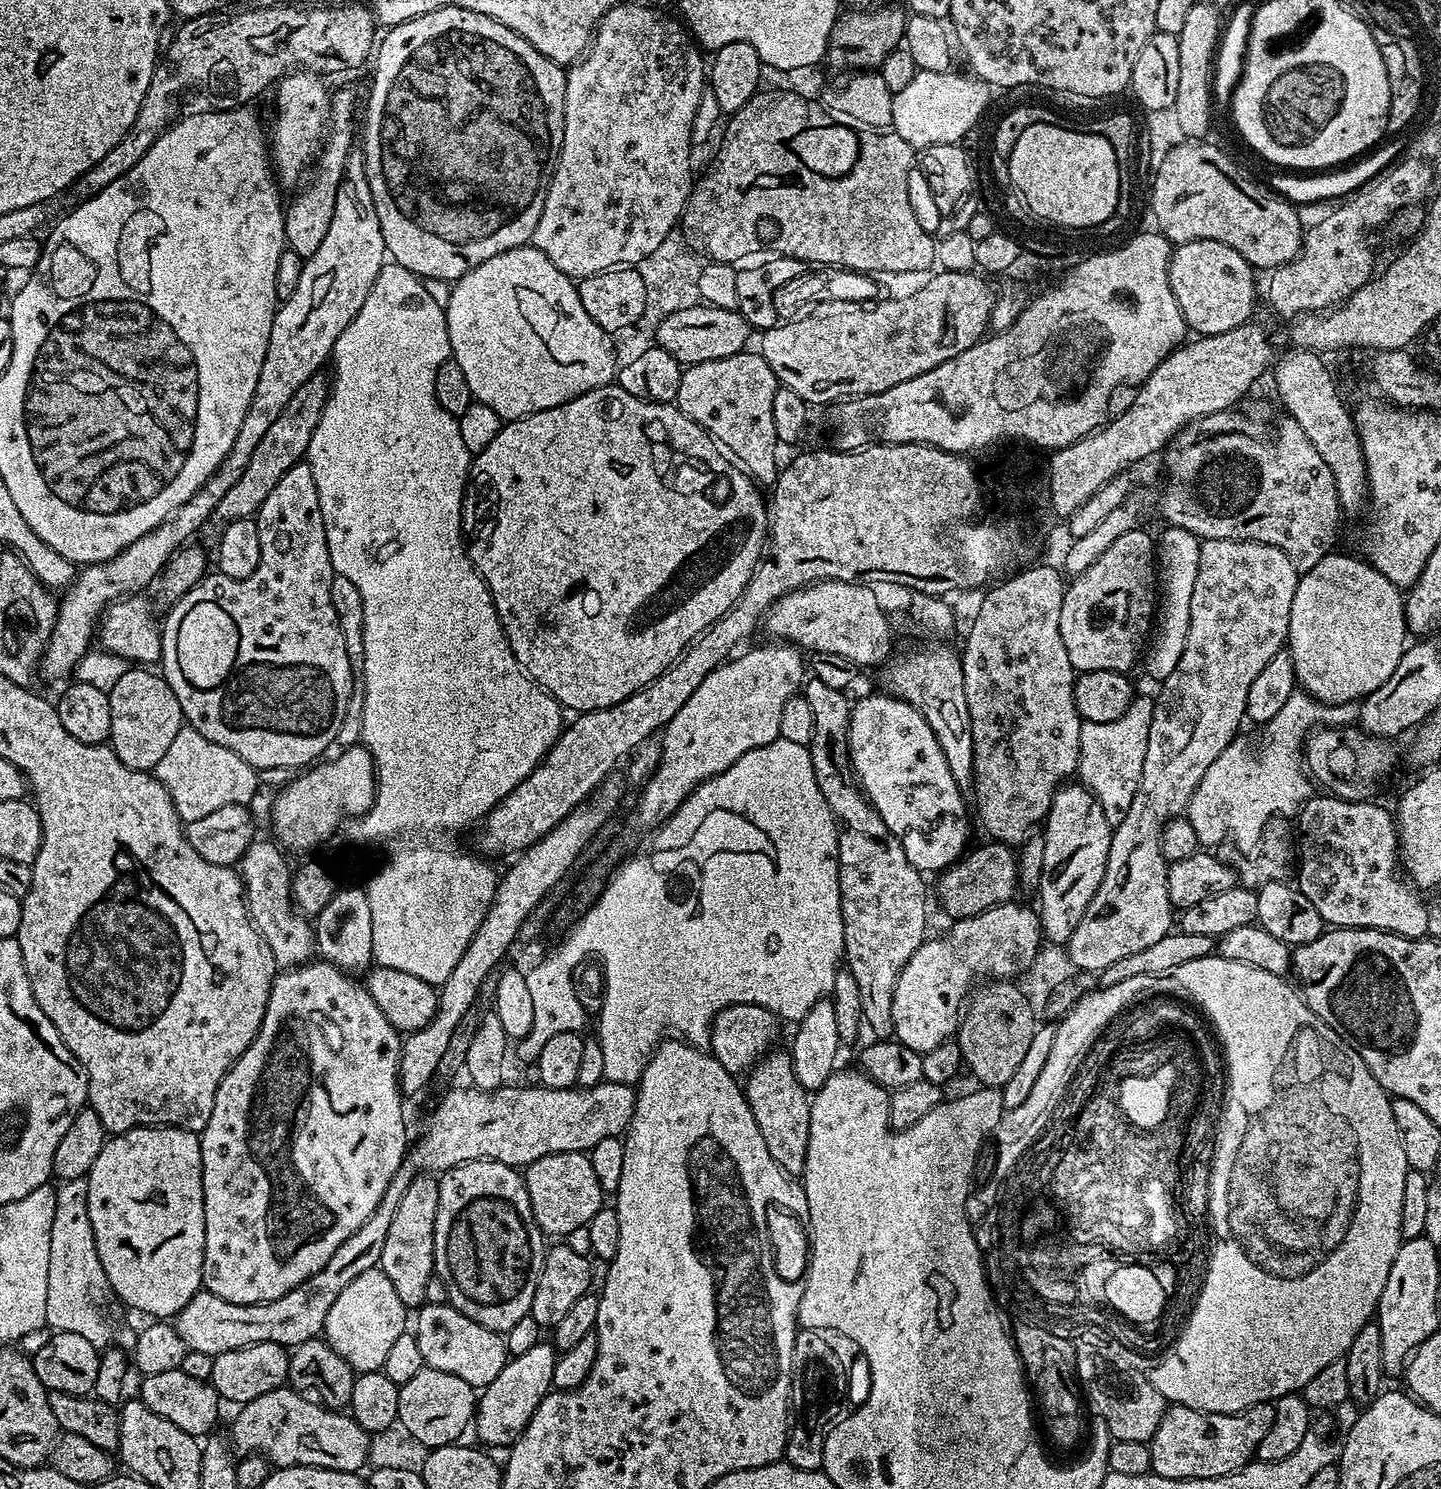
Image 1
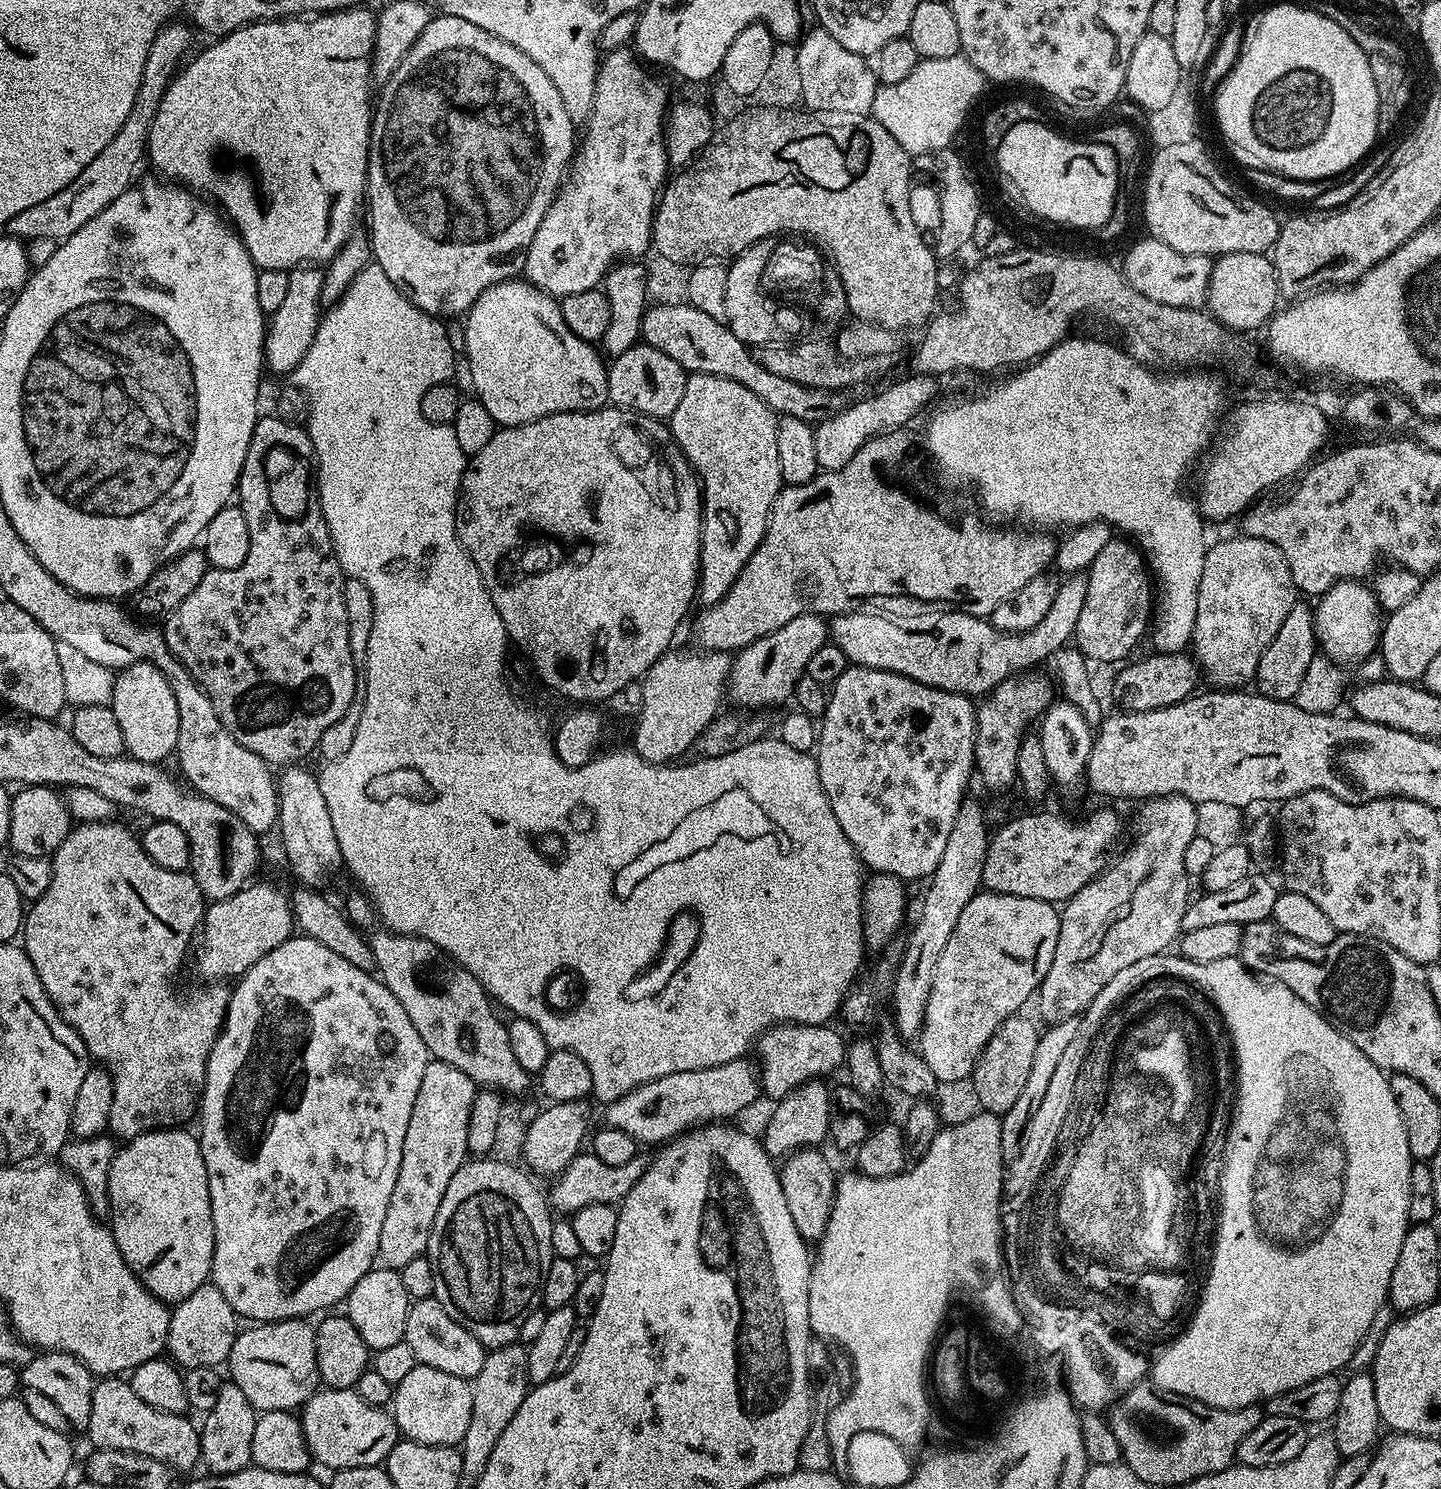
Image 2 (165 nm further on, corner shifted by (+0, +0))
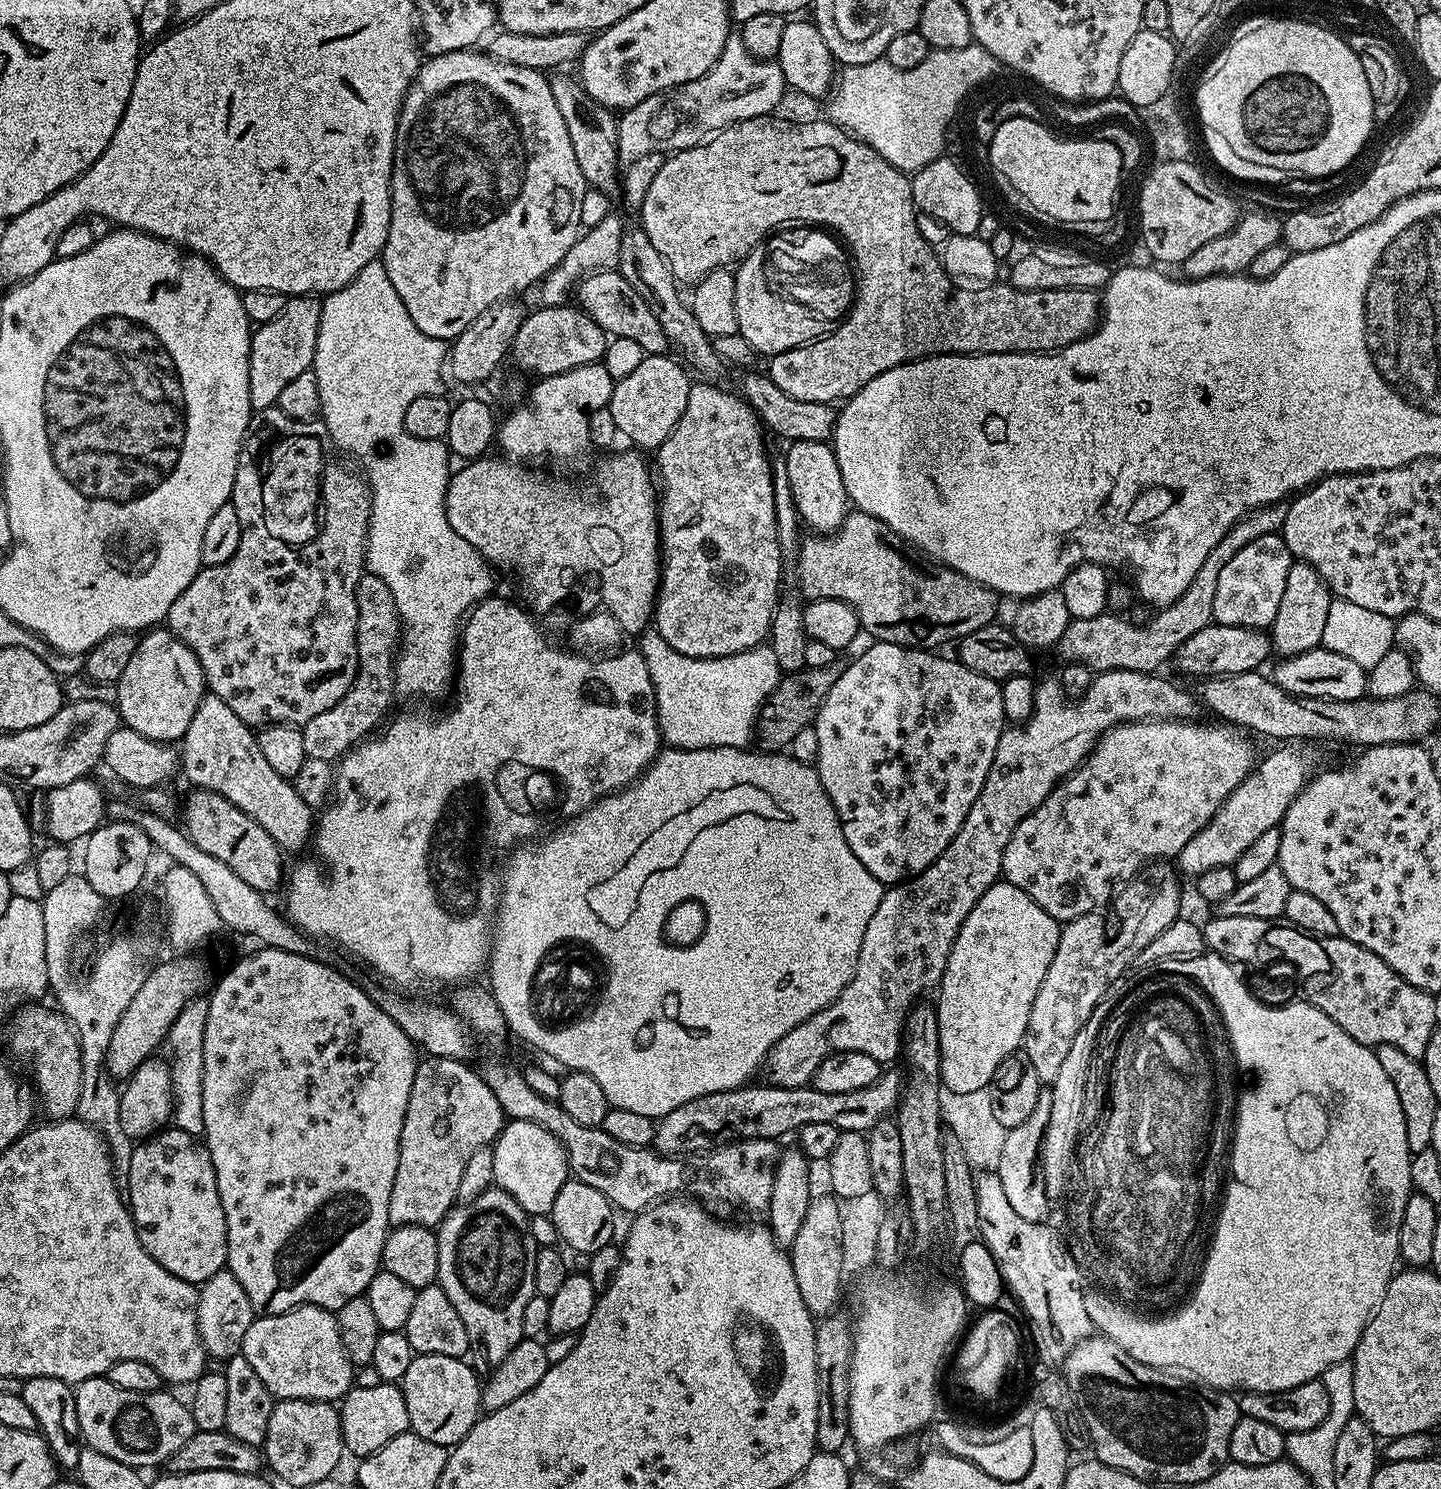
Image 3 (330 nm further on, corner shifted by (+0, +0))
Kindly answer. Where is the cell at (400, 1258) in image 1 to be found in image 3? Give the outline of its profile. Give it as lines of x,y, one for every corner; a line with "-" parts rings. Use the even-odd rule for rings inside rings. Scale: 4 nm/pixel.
428,1056
416,1065
414,1086
410,1086
410,1098
406,1102
406,1118
402,1122
402,1138
398,1154
398,1174
394,1174
394,1190
390,1190
389,1225
422,1226
435,1229
444,1216
457,1203
458,1182
466,1170
466,1162
474,1150
487,1148
500,1135
506,1123
502,1106
494,1098
494,1090
486,1086
483,1075
465,1061
441,1056

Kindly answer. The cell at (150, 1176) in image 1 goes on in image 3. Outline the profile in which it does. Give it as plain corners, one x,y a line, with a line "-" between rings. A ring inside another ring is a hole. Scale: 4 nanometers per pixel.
175,1126
165,1127
137,1143
132,1149
130,1170
126,1181
126,1203
136,1224
136,1233
142,1246
170,1274
197,1286
214,1274
225,1271
228,1263
228,1227
207,1147
197,1137

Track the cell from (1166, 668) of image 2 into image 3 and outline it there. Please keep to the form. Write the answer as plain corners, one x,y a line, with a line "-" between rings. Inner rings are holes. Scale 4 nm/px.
1215,622
1207,624
1198,634
1186,638
1178,646
1174,665
1180,672
1199,678
1222,677
1263,669
1268,656
1273,655
1272,638
1267,631
1246,626
1226,626

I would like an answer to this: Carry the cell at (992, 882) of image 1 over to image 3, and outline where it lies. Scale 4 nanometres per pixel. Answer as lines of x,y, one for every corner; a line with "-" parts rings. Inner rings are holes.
1192,718
1186,720
1130,720
1127,724
1120,724
1117,728
1111,728
1109,732
1105,732
1096,741
1092,753
1084,759
1084,763
1076,771
1070,773
1065,780
1061,780
1057,784
1056,789
1044,799
1042,806
1038,806
1030,815
1022,818
1022,822
1018,822
1014,834
1010,834
1010,842
1006,842
1006,850
1002,854
1000,870
1003,879
1009,884
1018,886
1018,890
1030,894
1030,898
1034,898
1034,902
1038,902
1038,906
1042,906
1042,910
1046,910
1046,914
1050,914
1050,918
1054,918
1057,922
1067,922
1103,909
1103,904
1105,903
1105,907
1113,899
1114,889
1117,885
1141,875
1145,866
1151,865
1153,862
1168,862
1179,857
1182,846
1186,846
1186,842
1190,842
1190,838
1194,838
1194,834
1198,834
1198,830
1202,830
1208,825
1210,818
1214,818
1214,814
1226,802
1228,795
1254,771
1254,765
1258,760
1258,755
1256,756
1255,750
1252,749
1251,739
1253,737
1245,729
1227,722
1195,724
1194,721
1195,719

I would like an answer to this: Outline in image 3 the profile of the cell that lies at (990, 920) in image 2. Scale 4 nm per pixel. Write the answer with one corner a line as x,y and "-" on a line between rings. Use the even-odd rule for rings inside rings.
1007,882
990,885
974,910
966,914
938,985
940,1001
934,1004
940,1039
940,1082
947,1091
970,1094
970,1090
987,1089
998,1066
1023,1045
1030,1010
1034,998
1038,998
1038,986
1042,986
1042,978
1046,978
1046,970
1050,970
1050,962
1054,962
1058,950
1060,929
1057,920
1050,918
1030,894

